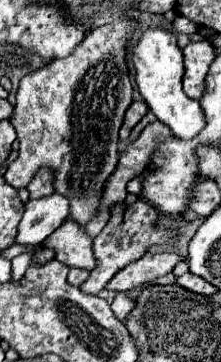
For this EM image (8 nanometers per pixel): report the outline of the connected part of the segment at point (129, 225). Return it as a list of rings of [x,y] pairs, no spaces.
[[[140,199],[134,205],[116,205],[112,207],[112,217],[106,223],[106,227],[102,229],[102,233],[94,239],[94,255],[98,261],[98,267],[90,273],[90,277],[80,285],[82,293],[90,293],[90,295],[98,295],[104,285],[120,271],[124,269],[128,263],[140,259],[150,245],[162,245],[162,243],[172,243],[174,241],[174,233],[170,229],[158,229],[156,227],[158,221],[158,213],[148,205],[142,203]]]

